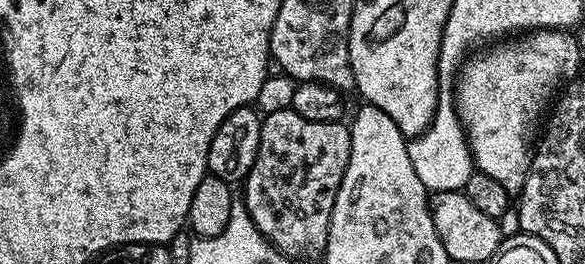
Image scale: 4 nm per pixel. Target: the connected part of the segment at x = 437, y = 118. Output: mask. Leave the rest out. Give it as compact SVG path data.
M442 92L437 99L437 110L430 125L408 142L411 164L415 167L415 172L419 175L423 187L428 189L430 194L456 193L464 190L467 179L475 171L473 163L473 153L469 150L469 138L465 135L465 126L461 124L461 118L457 116L455 97L452 92Z

